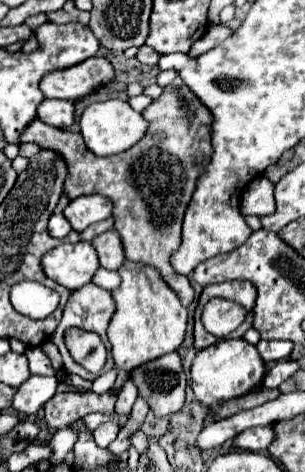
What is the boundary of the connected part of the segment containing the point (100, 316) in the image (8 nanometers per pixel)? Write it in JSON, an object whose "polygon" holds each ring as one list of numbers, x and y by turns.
{"polygon":[[86,284,86,286,78,288,78,290,74,290,74,292,70,294,68,304,66,304,66,308,64,308,64,314,62,314,62,320,60,320,60,324,58,324,58,328,56,328,54,336,52,336,52,342,54,342,54,344,58,346,58,350,62,352,64,370,66,370,68,374,78,374,78,376,82,376,82,378,86,378,86,380,94,380,94,378,96,378,96,374,90,374,88,370,84,370,80,364,76,364,76,362,72,360,70,352,68,352,66,346,64,346,64,330,66,330,68,326,78,326,78,328,84,328,84,330,92,330,92,332,100,334,100,336,102,336,102,342,106,344,106,348,110,348,110,342,108,342,108,338,106,338,106,326,108,326,112,314,114,314,112,294,106,292,106,290,102,290,102,288,98,288,96,284]]}

